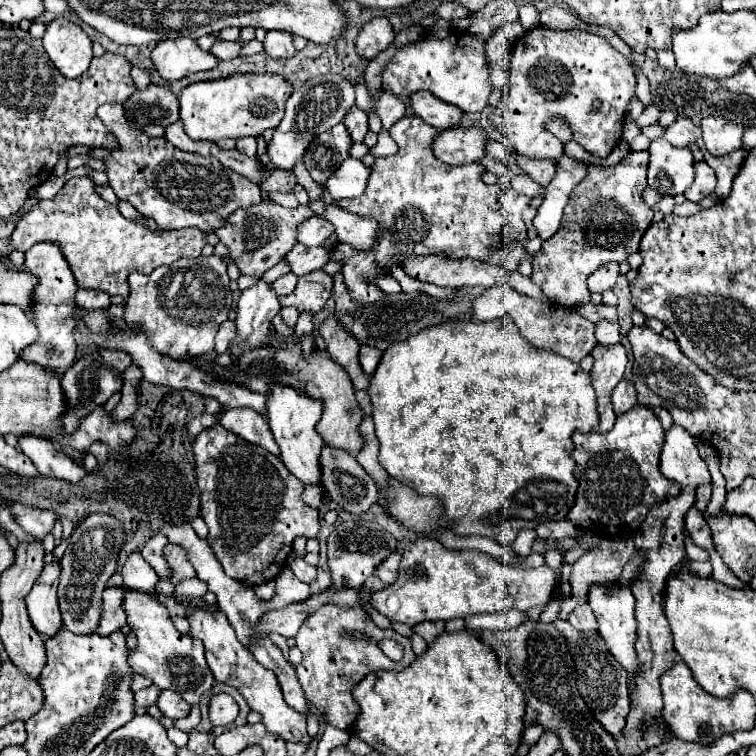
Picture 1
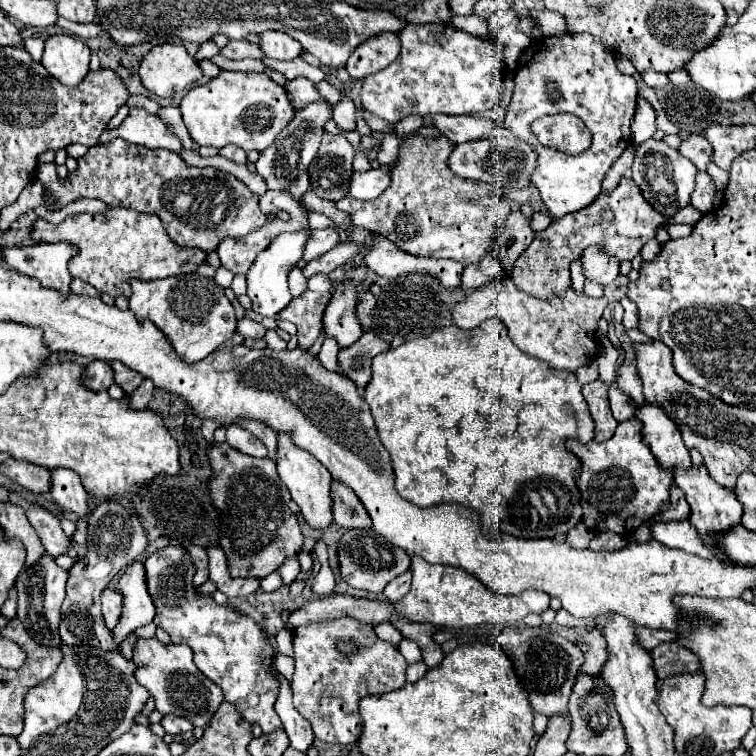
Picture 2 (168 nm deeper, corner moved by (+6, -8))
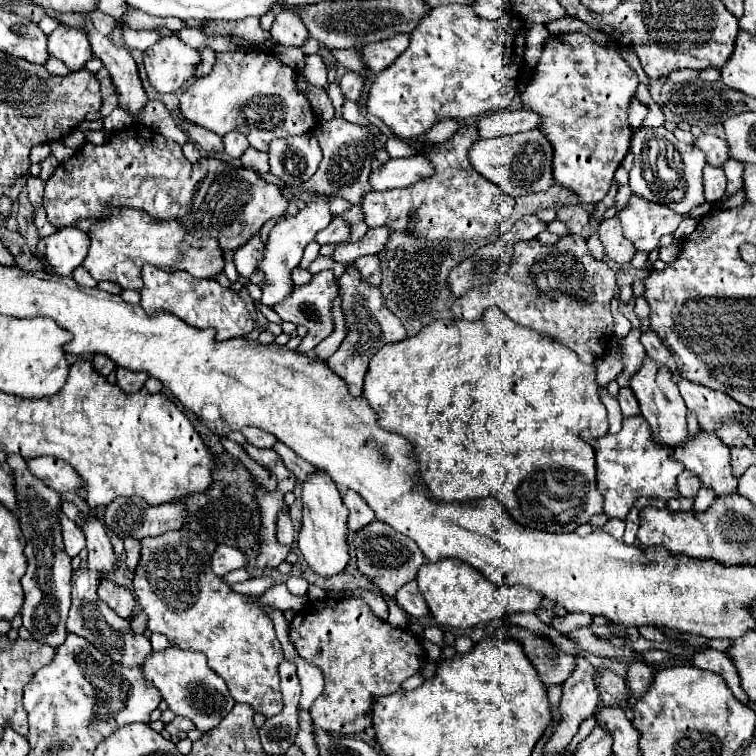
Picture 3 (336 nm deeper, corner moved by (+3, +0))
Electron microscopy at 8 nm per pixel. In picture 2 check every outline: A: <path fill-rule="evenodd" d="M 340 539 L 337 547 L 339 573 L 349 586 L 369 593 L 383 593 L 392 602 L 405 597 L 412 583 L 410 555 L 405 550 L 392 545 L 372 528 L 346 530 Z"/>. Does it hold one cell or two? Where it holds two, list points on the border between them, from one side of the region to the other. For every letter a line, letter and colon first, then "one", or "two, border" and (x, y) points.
A: two, border (409, 570), (404, 570), (393, 578), (383, 588), (382, 592)

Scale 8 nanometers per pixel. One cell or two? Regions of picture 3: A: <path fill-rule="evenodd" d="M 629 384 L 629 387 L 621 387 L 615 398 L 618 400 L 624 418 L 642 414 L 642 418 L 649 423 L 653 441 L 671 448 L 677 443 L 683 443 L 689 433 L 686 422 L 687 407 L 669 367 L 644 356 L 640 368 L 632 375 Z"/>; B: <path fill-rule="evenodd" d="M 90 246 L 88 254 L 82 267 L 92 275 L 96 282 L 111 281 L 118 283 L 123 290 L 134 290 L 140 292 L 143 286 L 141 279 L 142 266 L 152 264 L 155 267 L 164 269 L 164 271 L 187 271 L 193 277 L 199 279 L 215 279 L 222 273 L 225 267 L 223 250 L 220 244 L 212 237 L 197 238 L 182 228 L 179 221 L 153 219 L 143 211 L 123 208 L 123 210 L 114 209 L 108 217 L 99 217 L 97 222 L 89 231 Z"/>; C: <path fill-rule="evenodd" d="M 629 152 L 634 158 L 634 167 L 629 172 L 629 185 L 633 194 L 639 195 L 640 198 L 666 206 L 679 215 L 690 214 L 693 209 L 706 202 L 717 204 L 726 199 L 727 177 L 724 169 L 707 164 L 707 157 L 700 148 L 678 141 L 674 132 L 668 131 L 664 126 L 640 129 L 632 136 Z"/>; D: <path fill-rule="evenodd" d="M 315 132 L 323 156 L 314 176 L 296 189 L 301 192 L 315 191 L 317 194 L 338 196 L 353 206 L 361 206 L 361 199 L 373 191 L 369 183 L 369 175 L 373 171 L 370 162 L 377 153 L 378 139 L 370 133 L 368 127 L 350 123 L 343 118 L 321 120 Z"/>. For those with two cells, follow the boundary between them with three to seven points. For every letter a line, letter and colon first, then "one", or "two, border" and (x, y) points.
A: two, border (629, 387), (637, 400), (641, 413)
B: one
C: two, border (707, 164), (702, 170), (703, 193), (706, 201)
D: one

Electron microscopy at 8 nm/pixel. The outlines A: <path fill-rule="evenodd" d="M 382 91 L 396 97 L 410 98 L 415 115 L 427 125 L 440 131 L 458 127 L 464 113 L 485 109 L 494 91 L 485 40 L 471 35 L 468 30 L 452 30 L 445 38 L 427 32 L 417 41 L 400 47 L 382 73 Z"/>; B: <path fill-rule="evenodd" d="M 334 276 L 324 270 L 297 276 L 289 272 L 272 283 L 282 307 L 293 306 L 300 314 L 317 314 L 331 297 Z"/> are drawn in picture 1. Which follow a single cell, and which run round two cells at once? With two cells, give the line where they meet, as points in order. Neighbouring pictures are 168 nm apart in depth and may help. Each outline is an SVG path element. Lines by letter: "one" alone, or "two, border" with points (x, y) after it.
A: two, border (409, 97), (419, 90), (428, 90), (442, 100), (458, 106), (464, 112)
B: two, border (298, 276), (294, 289), (289, 294), (278, 296)

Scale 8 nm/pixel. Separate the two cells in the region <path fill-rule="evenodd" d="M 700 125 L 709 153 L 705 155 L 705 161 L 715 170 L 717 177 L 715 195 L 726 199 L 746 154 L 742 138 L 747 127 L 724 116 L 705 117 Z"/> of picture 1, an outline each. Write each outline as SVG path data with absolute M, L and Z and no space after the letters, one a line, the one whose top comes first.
M708 116L701 121L705 149L713 157L722 158L732 151L745 149L742 141L746 125L724 116Z
M738 149L738 151L732 151L722 158L713 157L711 154L705 155L706 163L715 170L717 181L714 191L719 199L726 199L731 193L733 181L737 176L745 154L746 149Z

